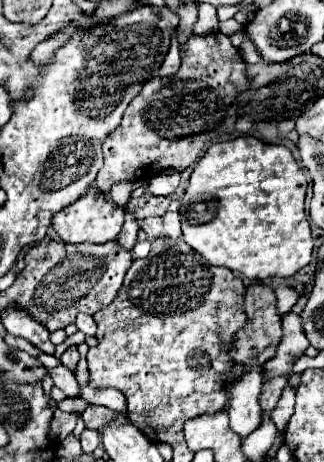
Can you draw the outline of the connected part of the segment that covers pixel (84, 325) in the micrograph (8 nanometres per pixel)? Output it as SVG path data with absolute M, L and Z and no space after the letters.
M78 314L76 326L78 326L78 330L84 332L86 336L94 336L94 334L96 334L96 322L94 322L94 318L88 316L88 314Z

